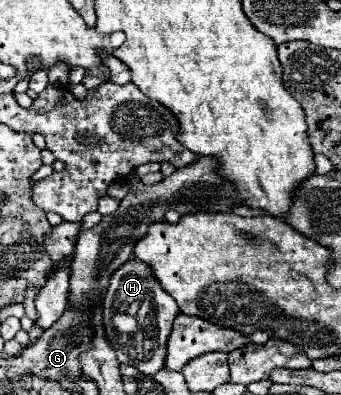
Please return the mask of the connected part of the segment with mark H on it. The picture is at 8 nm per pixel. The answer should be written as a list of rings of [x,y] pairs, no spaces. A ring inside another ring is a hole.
[[[134,258],[126,264],[122,264],[116,274],[110,280],[104,304],[102,304],[102,326],[106,330],[106,338],[112,344],[116,358],[120,364],[136,366],[142,374],[156,374],[158,370],[164,368],[164,354],[166,354],[166,342],[168,334],[172,332],[172,322],[178,316],[178,306],[176,302],[164,294],[162,286],[158,280],[152,276],[150,266],[144,262],[136,262]],[[144,308],[148,310],[142,322],[138,320],[138,310]],[[130,318],[136,318],[130,320]],[[130,326],[140,326],[138,330],[128,330]]]

